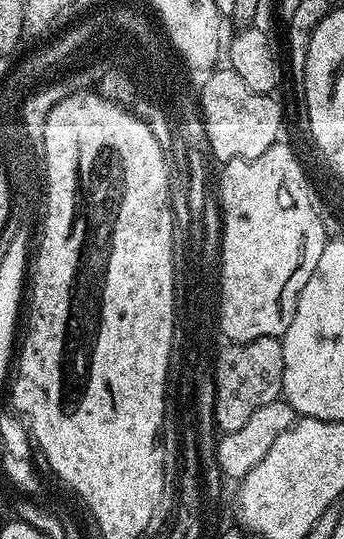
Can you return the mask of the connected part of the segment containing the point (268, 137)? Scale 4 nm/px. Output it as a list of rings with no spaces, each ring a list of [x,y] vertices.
[[[232,69],[225,71],[214,70],[209,80],[205,84],[200,84],[199,92],[205,96],[205,114],[208,121],[209,138],[212,139],[213,147],[217,150],[218,161],[228,161],[231,159],[254,159],[259,157],[259,153],[265,153],[273,143],[278,142],[281,131],[281,119],[283,120],[283,107],[280,102],[273,100],[272,94],[260,95],[251,89],[247,89],[247,84],[243,77],[239,77]]]

